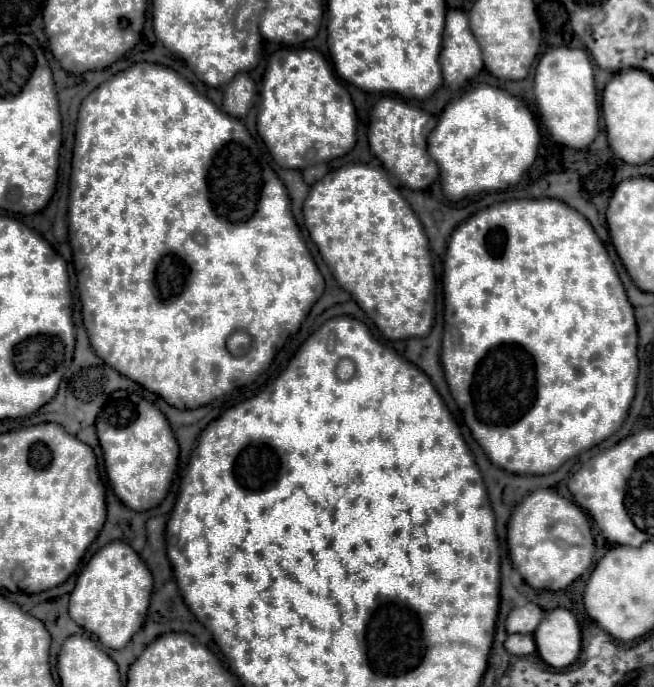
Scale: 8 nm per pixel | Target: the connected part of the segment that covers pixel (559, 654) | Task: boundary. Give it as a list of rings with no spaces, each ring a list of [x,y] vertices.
[[[555,608],[547,612],[533,636],[539,656],[553,668],[567,668],[579,656],[579,624],[575,616],[565,608]]]

